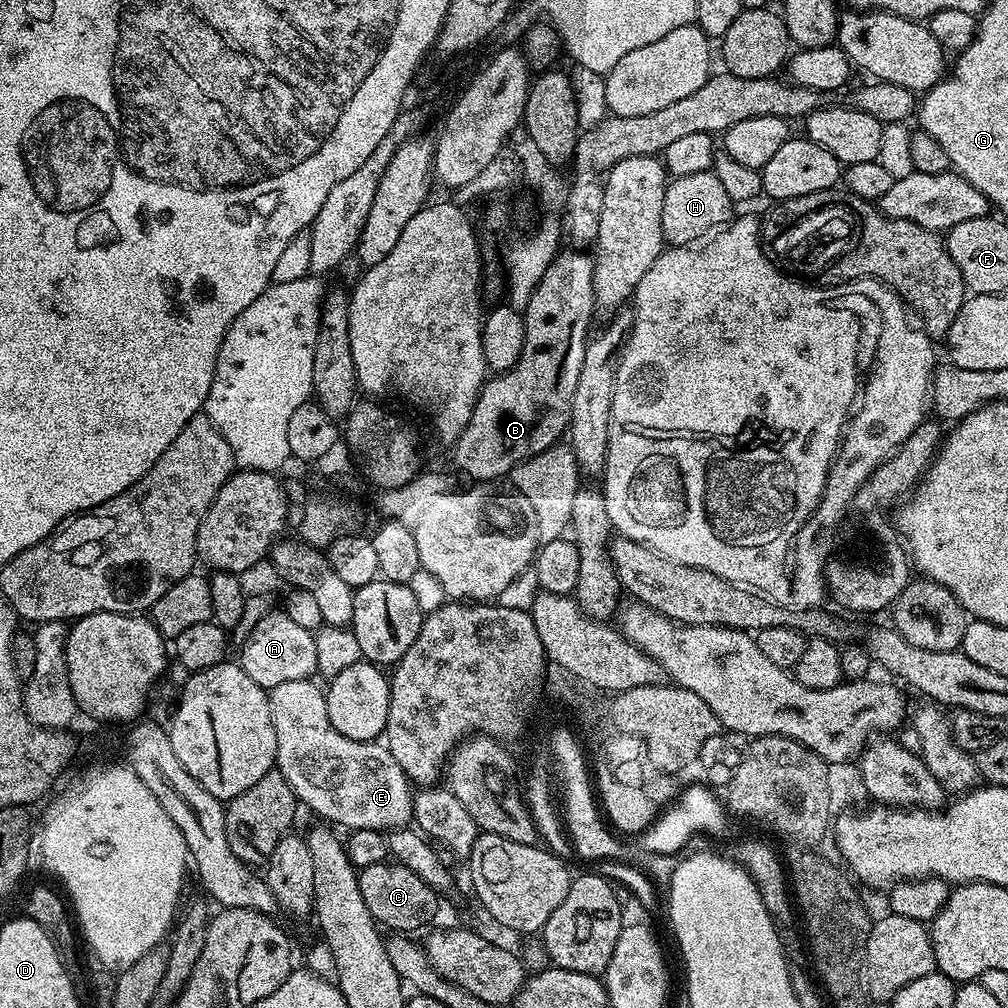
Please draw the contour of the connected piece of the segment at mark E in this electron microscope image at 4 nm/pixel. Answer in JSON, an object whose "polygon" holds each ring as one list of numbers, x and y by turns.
{"polygon":[[311,678,298,682,282,682,268,692,270,718,276,731,276,768,289,783,297,801,320,815,321,821,345,830,362,829,383,833,385,830,406,828,413,823,412,803,414,788,408,775,394,762,387,746,370,740,346,738,338,734,330,722,328,697]]}

